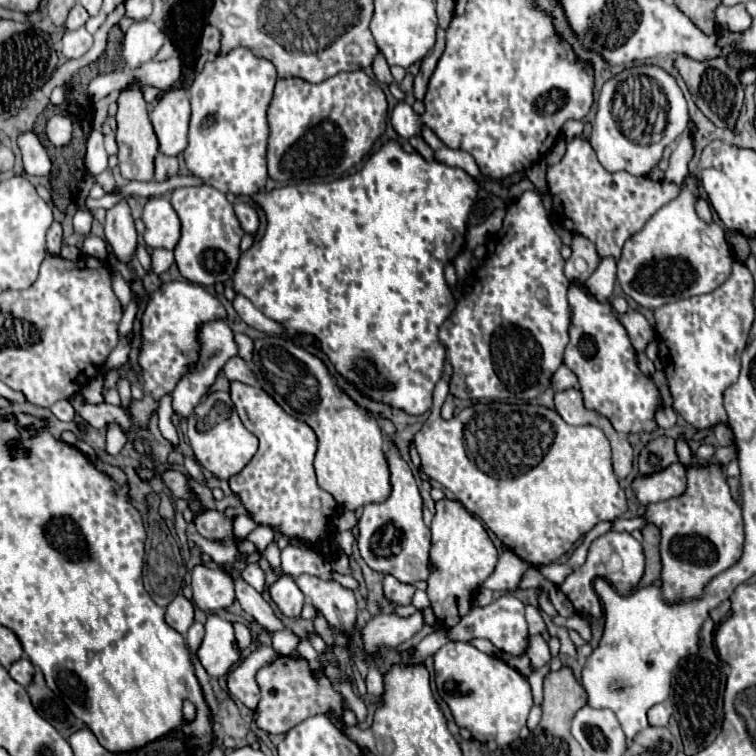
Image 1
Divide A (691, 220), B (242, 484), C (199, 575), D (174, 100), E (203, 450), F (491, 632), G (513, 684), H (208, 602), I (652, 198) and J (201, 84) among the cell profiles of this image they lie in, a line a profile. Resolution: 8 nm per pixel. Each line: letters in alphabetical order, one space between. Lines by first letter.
A
B
C H
D
E
F
G
I
J

